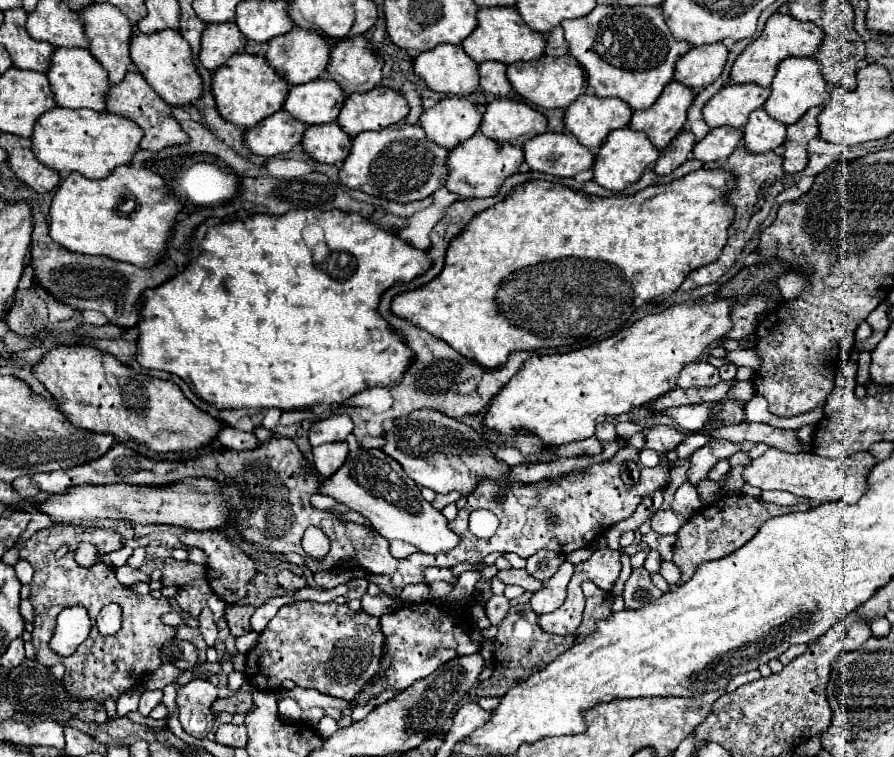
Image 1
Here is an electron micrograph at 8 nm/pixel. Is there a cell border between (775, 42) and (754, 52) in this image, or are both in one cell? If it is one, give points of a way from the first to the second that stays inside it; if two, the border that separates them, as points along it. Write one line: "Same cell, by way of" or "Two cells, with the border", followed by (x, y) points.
Same cell, by way of (765, 51)

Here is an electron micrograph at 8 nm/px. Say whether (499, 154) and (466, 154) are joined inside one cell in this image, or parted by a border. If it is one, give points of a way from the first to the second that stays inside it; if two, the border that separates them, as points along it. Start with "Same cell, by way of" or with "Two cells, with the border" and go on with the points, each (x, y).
Same cell, by way of (484, 158)

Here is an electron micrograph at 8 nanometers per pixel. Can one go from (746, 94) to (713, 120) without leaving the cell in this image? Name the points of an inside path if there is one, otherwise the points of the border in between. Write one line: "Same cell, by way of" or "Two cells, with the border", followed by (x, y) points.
Same cell, by way of (728, 102)

